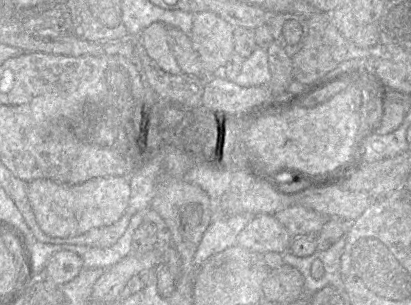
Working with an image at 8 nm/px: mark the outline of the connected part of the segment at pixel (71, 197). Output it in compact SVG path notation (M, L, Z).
M98 177L81 184L35 179L28 182L27 195L41 230L50 237L68 238L111 225L122 217L130 198L128 177Z

